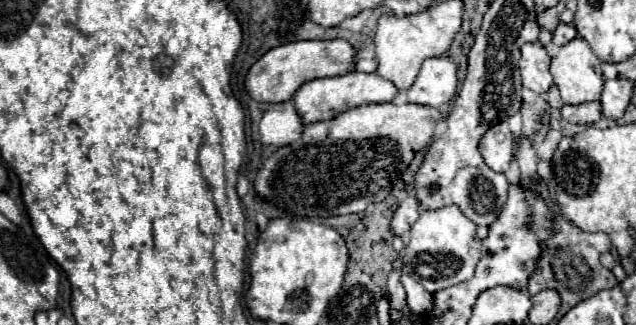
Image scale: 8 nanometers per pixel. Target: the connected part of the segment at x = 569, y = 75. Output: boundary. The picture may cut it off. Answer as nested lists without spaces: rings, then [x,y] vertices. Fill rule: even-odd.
[[[575,37],[573,41],[569,41],[567,45],[563,45],[559,49],[559,53],[553,57],[551,61],[551,73],[553,73],[553,79],[555,79],[555,85],[559,87],[559,93],[561,93],[561,99],[565,101],[565,111],[563,111],[563,117],[569,119],[571,123],[577,123],[577,125],[583,125],[583,123],[593,123],[599,119],[599,97],[601,97],[601,91],[603,91],[603,75],[601,75],[601,69],[599,69],[601,61],[597,59],[597,55],[593,55],[589,43],[585,43],[585,39],[581,37]],[[567,105],[587,105],[591,117],[587,115],[585,119],[577,119],[575,115],[569,115],[567,113]]]

